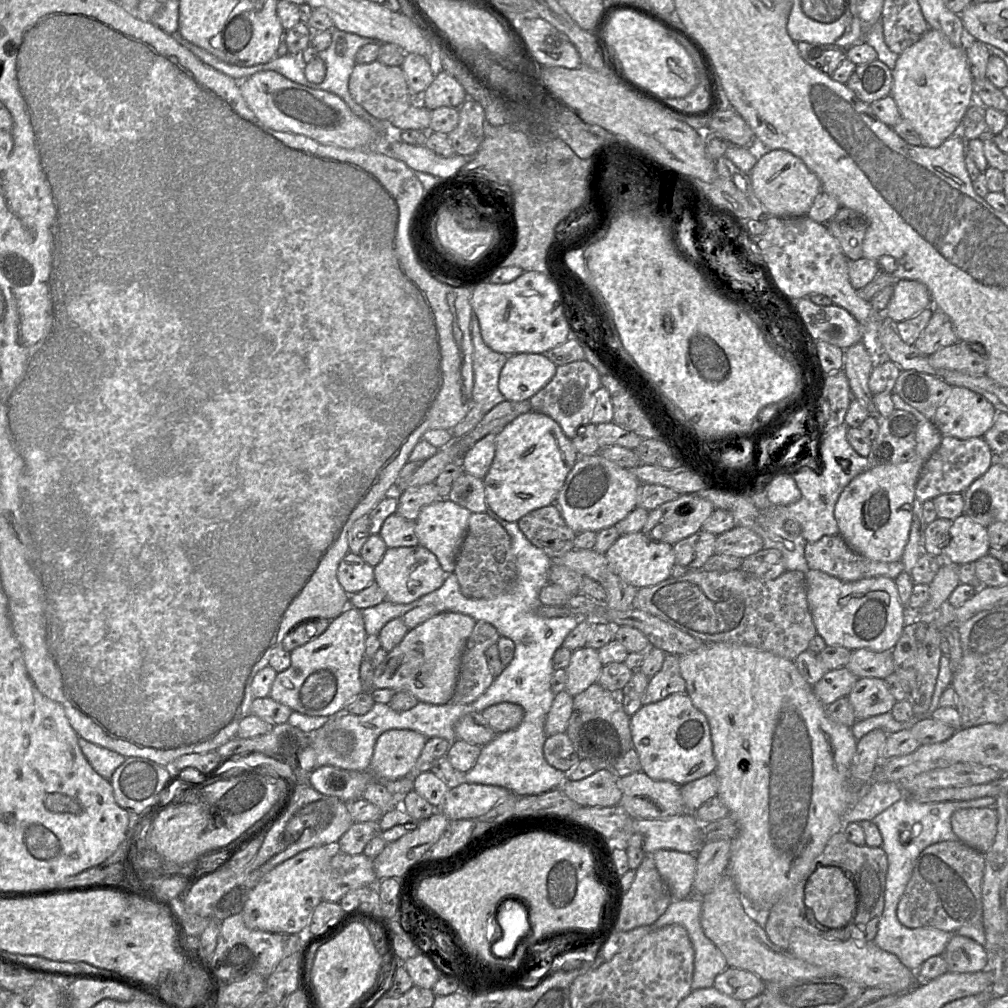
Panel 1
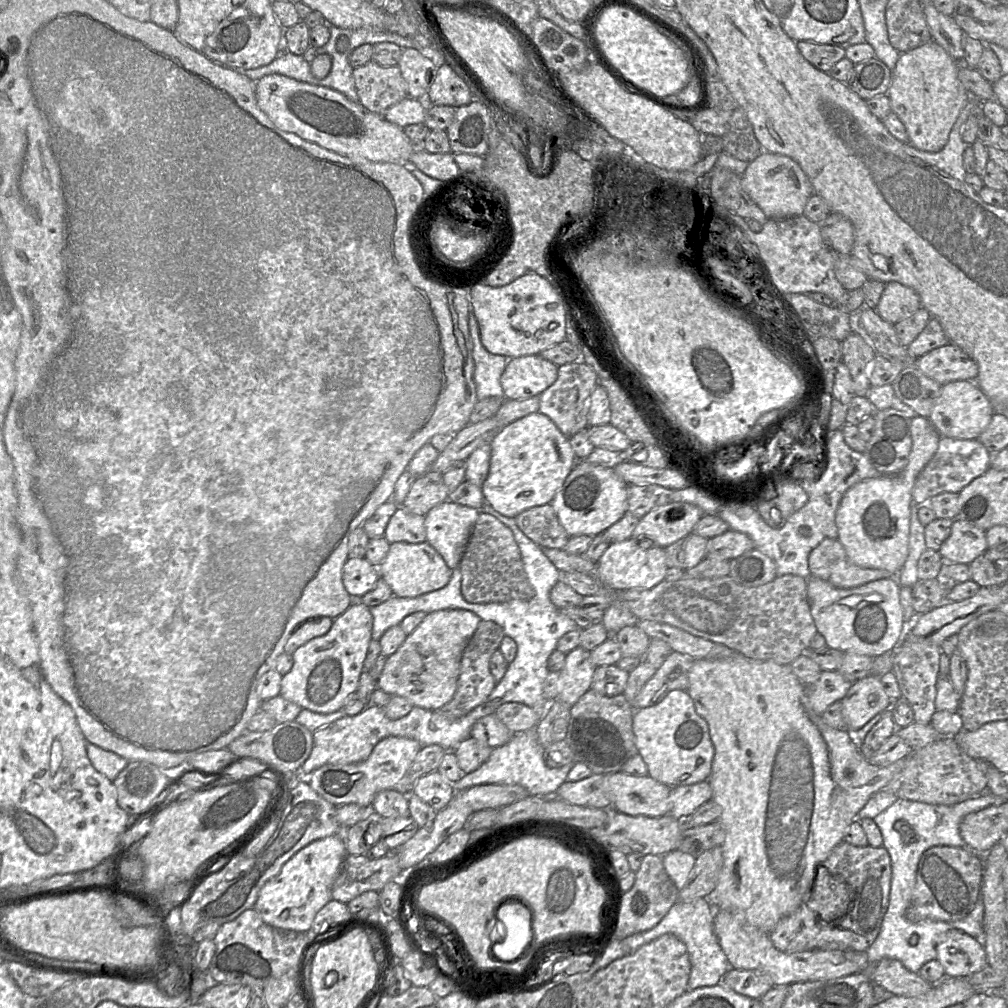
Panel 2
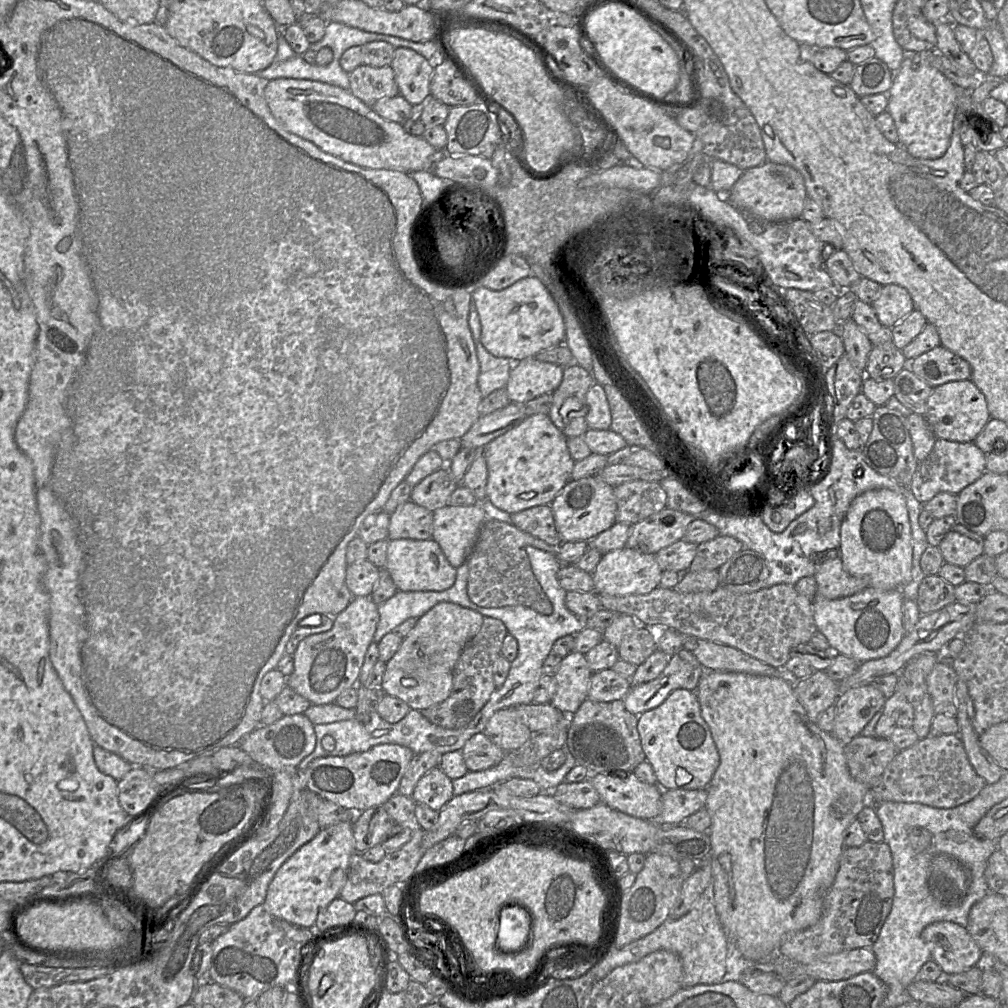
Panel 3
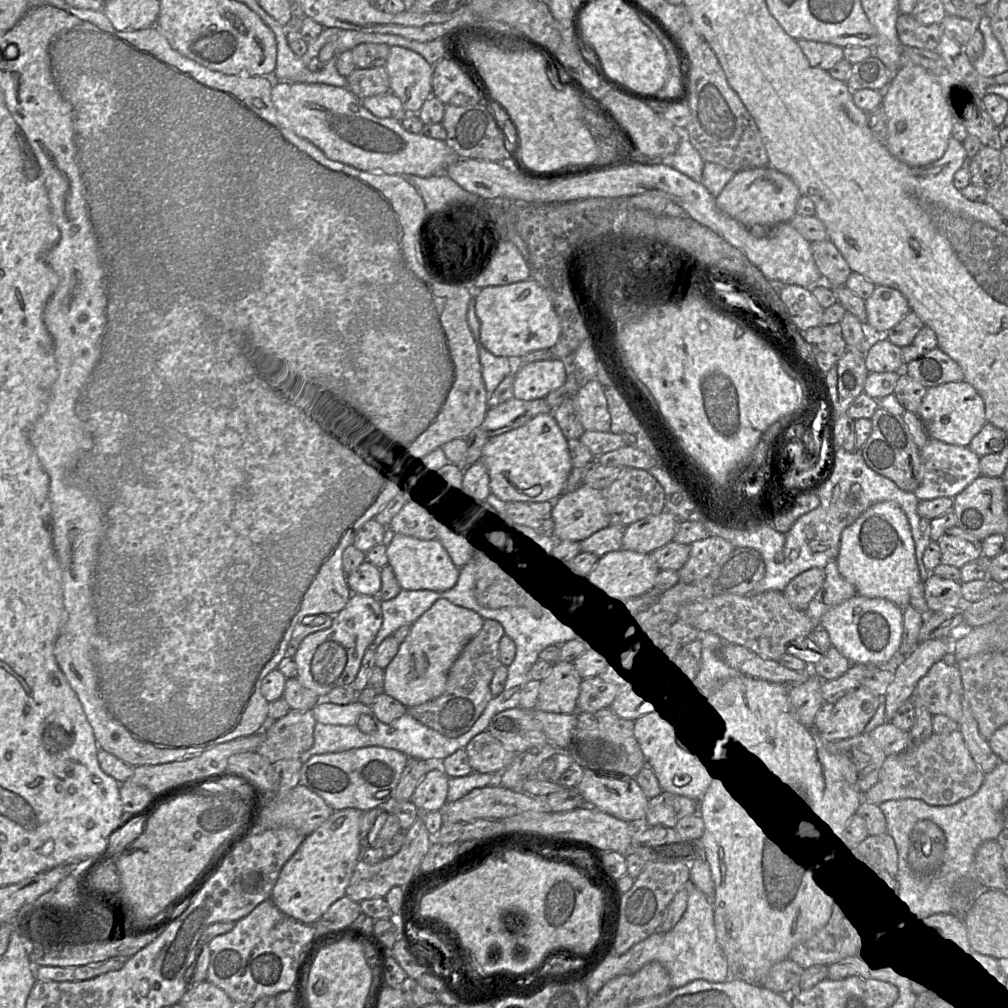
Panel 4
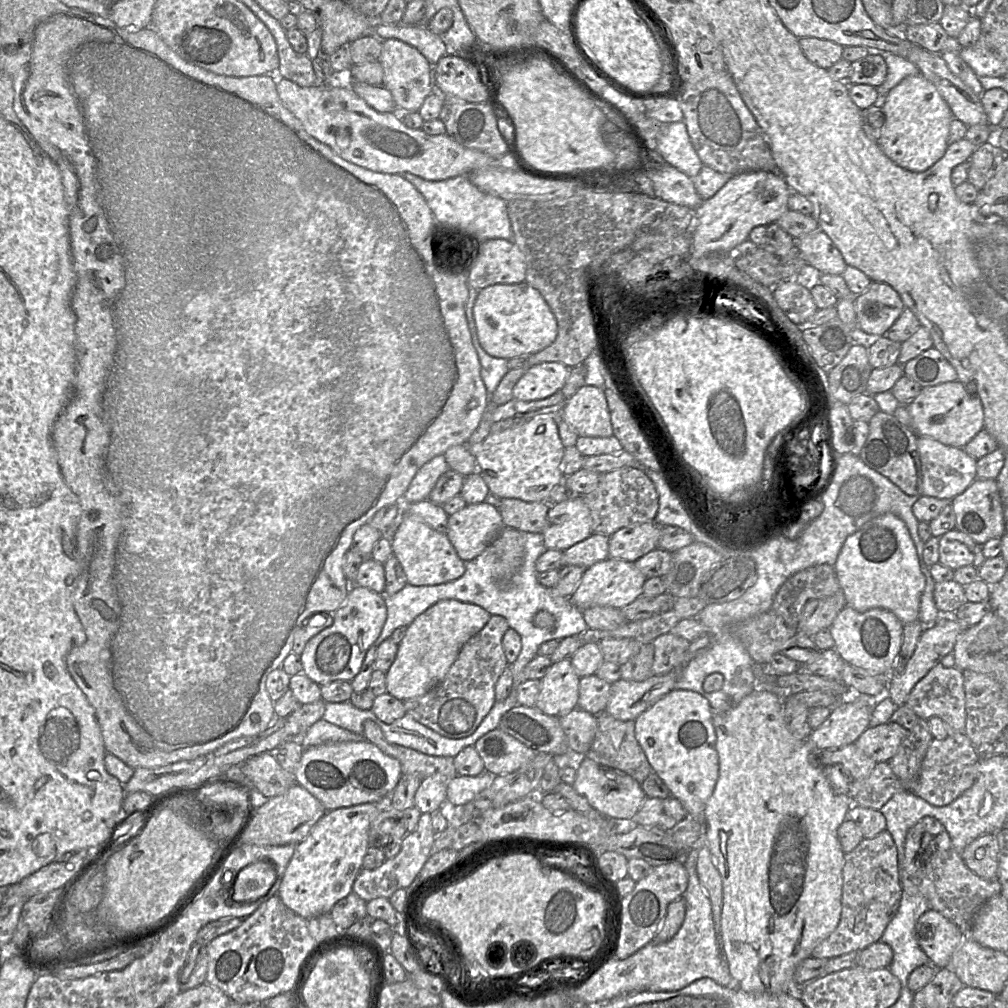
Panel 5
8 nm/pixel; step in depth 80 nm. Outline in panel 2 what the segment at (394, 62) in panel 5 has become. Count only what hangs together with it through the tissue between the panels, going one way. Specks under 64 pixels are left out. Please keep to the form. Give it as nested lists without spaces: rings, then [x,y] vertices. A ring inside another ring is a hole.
[[[405,48],[397,66],[407,83],[408,97],[425,99],[436,75],[434,63],[418,50]]]

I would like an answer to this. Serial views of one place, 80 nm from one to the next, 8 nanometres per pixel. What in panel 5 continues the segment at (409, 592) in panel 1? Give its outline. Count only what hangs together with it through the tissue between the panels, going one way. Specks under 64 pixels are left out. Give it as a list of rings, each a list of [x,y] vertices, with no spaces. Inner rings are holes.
[[[405,513],[390,538],[393,554],[405,572],[407,583],[414,586],[439,585],[460,578],[466,565],[445,533],[438,532],[417,515]]]

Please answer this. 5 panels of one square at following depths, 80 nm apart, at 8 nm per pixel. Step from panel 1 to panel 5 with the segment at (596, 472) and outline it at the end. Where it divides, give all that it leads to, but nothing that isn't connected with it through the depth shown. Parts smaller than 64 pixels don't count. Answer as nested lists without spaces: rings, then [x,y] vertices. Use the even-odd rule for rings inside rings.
[[[582,496],[550,505],[542,532],[547,550],[565,551],[591,534],[592,517]]]

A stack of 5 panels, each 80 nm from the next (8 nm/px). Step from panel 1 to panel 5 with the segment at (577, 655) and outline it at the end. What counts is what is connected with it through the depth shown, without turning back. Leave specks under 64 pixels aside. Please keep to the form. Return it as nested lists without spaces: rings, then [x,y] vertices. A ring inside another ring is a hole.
[[[570,660],[552,664],[541,679],[535,707],[546,715],[556,717],[578,708],[580,679]]]

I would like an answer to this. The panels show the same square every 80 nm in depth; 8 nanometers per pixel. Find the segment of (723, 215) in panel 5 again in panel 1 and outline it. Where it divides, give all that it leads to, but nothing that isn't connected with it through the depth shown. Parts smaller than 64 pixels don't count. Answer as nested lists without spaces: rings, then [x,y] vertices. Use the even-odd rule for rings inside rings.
[[[784,149],[762,155],[750,172],[752,187],[767,216],[804,217],[815,198],[822,193],[819,178],[797,156]]]

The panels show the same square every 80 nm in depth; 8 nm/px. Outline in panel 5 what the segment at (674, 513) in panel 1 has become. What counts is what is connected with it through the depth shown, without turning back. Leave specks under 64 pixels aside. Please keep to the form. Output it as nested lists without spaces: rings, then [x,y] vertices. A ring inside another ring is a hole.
[[[648,521],[619,529],[609,537],[609,558],[635,562],[658,547],[661,527]]]

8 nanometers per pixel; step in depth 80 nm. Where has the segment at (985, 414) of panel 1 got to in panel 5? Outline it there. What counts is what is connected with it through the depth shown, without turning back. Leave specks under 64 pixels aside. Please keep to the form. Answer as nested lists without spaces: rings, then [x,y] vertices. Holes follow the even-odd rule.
[[[957,380],[924,387],[906,407],[915,433],[918,436],[935,439],[944,445],[964,448],[984,429],[984,409],[975,381],[961,383]]]

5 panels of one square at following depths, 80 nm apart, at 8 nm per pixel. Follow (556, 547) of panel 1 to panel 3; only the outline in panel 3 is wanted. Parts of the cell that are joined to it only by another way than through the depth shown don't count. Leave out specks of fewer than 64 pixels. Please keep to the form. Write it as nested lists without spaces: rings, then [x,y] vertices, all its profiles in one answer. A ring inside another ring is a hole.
[[[549,504],[538,505],[511,514],[511,523],[553,547],[559,547],[563,542],[556,529]]]

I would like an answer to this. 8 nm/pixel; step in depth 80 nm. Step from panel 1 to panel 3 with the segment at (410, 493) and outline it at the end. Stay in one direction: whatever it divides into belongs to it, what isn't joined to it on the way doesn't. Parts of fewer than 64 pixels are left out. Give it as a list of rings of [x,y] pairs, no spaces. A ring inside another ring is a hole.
[[[444,466],[425,477],[412,488],[410,501],[434,512],[447,505],[448,498],[457,486],[458,483],[448,467]]]

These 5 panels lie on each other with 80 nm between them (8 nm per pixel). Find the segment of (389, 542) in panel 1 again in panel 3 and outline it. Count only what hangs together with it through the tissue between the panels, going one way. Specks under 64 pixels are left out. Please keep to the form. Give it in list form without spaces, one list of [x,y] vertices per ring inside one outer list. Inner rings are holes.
[[[408,501],[390,515],[388,540],[428,540],[433,534],[433,512]]]

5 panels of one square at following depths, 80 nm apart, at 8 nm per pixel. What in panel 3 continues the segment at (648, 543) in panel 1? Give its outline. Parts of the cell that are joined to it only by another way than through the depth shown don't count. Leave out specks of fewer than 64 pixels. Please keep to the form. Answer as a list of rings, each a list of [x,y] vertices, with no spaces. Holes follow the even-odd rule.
[[[623,547],[604,554],[600,559],[592,572],[594,592],[608,596],[647,594],[659,586],[661,574],[655,554]]]

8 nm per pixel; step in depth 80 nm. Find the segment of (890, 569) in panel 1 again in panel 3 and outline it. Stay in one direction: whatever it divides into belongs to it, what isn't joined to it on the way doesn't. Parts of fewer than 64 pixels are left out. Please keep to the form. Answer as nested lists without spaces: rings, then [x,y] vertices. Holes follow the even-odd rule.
[[[840,549],[839,555],[834,559],[816,562],[813,577],[817,583],[817,595],[830,600],[851,596],[869,587],[869,581],[867,578],[853,576],[844,569],[840,556]]]

